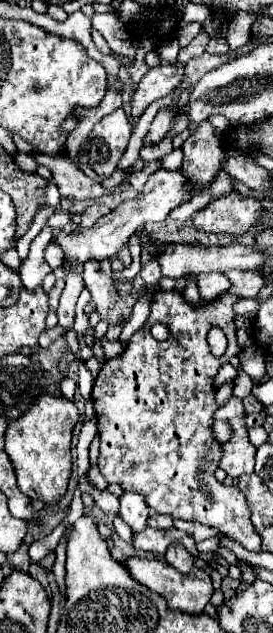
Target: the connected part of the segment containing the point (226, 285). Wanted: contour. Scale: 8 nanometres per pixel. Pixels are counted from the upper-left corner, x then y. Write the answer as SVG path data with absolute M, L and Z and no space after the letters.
M210 272L198 274L197 285L201 292L201 298L211 301L217 295L226 292L230 288L231 282L223 273Z

